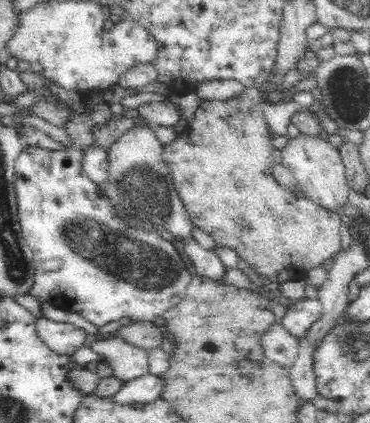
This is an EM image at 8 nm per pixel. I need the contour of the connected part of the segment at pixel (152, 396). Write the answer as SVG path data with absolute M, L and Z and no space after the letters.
M152 373L134 378L128 382L123 382L120 390L110 397L114 403L123 404L140 404L152 402L162 396L162 379Z

